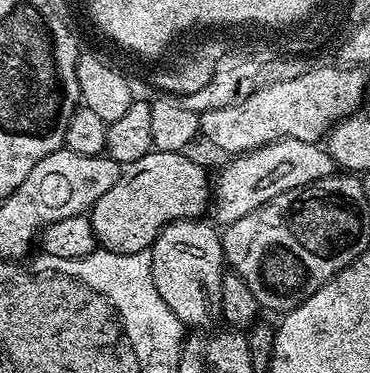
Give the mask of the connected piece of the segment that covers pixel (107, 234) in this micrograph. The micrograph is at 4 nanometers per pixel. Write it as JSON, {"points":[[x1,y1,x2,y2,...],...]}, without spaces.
{"points":[[150,150,147,156,128,163,122,169,119,180,106,194,99,196,88,215,95,228,97,245,100,249,116,254,138,254,149,250,165,225,184,218,200,219,211,206,211,174,208,174,188,153,179,150]]}

